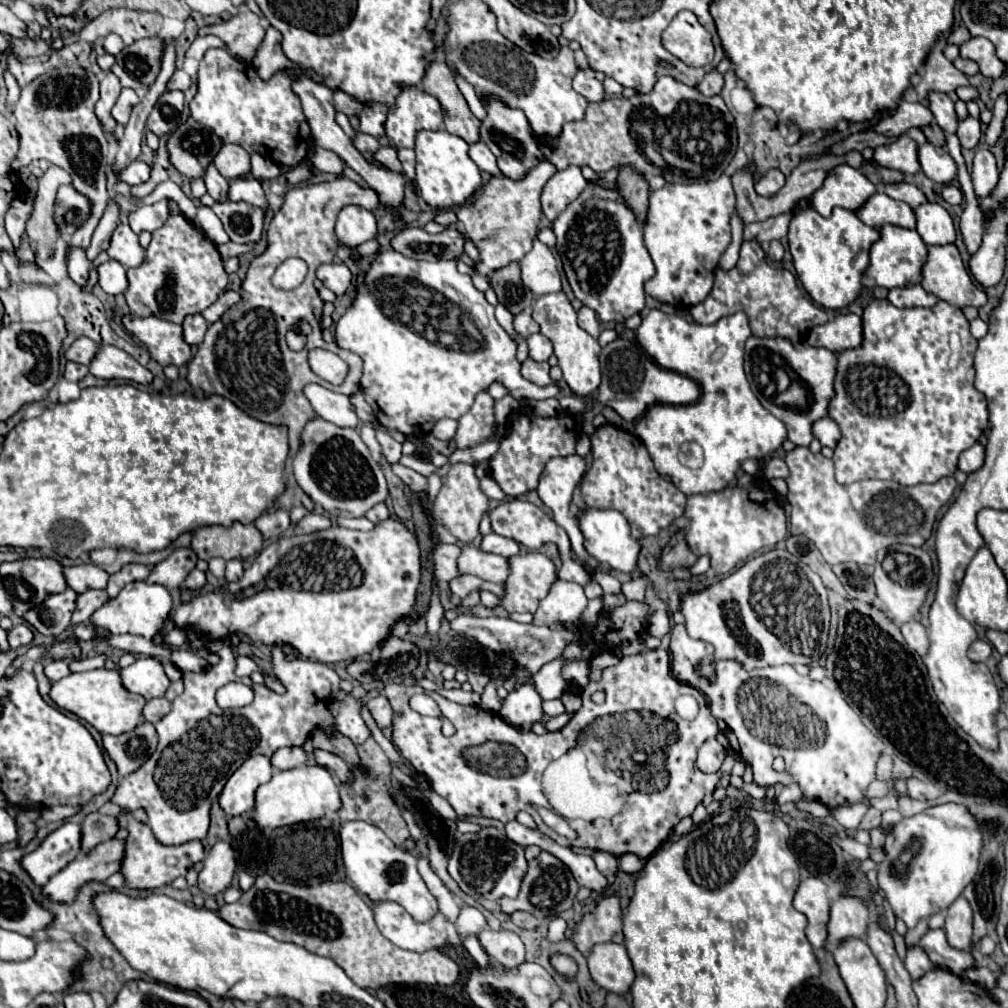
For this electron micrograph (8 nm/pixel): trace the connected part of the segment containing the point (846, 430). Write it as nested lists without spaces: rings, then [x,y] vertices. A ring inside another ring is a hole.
[[[874,299],[868,307],[864,307],[862,313],[862,329],[864,329],[864,339],[860,343],[860,347],[854,349],[846,349],[838,353],[838,367],[836,367],[836,379],[834,379],[834,397],[832,403],[828,405],[828,417],[838,425],[840,429],[840,441],[834,449],[834,465],[836,465],[836,481],[846,485],[846,483],[856,483],[862,479],[888,479],[888,481],[896,481],[900,485],[918,485],[918,483],[936,483],[942,477],[948,477],[956,471],[958,465],[958,455],[966,449],[970,449],[980,435],[984,433],[984,429],[988,427],[988,407],[984,401],[984,395],[978,393],[974,389],[974,353],[976,353],[976,339],[970,335],[968,331],[968,319],[964,317],[964,313],[958,307],[952,307],[950,303],[938,301],[934,307],[930,309],[898,309],[894,307],[890,301],[884,299]]]

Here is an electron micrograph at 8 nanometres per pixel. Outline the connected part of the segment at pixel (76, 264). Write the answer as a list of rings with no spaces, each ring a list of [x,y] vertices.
[[[68,247],[66,249],[66,261],[68,261],[68,273],[80,287],[86,285],[90,261],[86,259],[86,253],[82,247]]]

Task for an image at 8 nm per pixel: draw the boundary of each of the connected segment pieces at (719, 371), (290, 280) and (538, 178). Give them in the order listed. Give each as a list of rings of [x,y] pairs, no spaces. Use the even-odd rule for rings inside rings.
[[[652,309],[642,319],[642,325],[636,329],[638,343],[644,347],[644,351],[648,355],[652,355],[652,359],[660,367],[694,379],[696,383],[700,383],[700,389],[702,389],[702,395],[696,403],[690,403],[690,405],[652,405],[644,413],[644,417],[636,421],[636,435],[644,441],[658,473],[670,475],[672,483],[686,495],[710,495],[710,493],[722,491],[726,485],[734,483],[742,461],[756,459],[756,457],[762,459],[768,453],[772,453],[774,449],[778,449],[782,445],[782,441],[786,439],[784,423],[778,421],[772,413],[768,413],[760,405],[760,401],[752,393],[750,383],[744,375],[742,355],[744,355],[744,343],[750,335],[752,333],[750,333],[748,317],[744,315],[744,311],[738,311],[736,315],[730,315],[724,319],[718,319],[712,325],[696,325],[696,323],[688,323],[686,319],[682,319],[678,315],[668,315],[660,309]],[[688,441],[696,441],[704,449],[704,465],[696,471],[680,465],[680,461],[678,461],[680,445],[688,443]]]
[[[286,259],[274,273],[272,285],[280,289],[296,289],[304,281],[306,263],[302,259]]]
[[[540,161],[532,171],[528,171],[528,175],[524,175],[524,179],[508,179],[506,175],[490,177],[490,181],[476,191],[470,203],[456,209],[458,221],[464,225],[466,235],[480,253],[478,261],[474,261],[476,273],[490,277],[492,271],[506,267],[512,261],[520,261],[532,249],[542,219],[540,191],[554,173],[556,167],[552,163]]]

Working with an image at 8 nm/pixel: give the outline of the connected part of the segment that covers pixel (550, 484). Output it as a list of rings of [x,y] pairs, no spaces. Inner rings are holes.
[[[570,455],[570,457],[554,457],[548,461],[546,469],[542,471],[542,477],[540,477],[540,485],[538,485],[538,495],[540,499],[554,511],[554,521],[560,525],[568,534],[571,546],[576,553],[577,557],[587,566],[590,572],[595,572],[596,567],[600,564],[599,561],[584,548],[584,537],[577,525],[577,523],[570,518],[570,501],[572,501],[572,491],[576,489],[576,485],[580,483],[582,475],[584,475],[584,469],[586,469],[586,461],[578,455]]]

